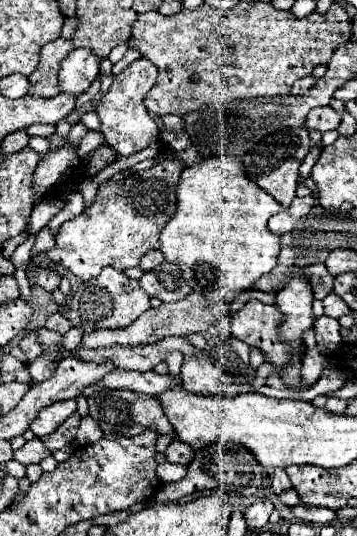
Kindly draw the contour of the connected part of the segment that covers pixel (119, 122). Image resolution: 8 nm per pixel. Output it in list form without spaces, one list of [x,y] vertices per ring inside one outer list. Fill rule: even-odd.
[[[140,58],[140,60],[132,62],[130,66],[126,66],[114,78],[110,90],[102,96],[102,100],[96,106],[96,114],[100,116],[100,122],[102,122],[100,130],[106,136],[106,144],[114,146],[118,150],[118,154],[122,154],[122,156],[140,152],[140,150],[144,150],[146,146],[150,146],[152,142],[158,142],[158,140],[161,140],[164,146],[172,148],[176,152],[182,152],[190,146],[190,138],[185,131],[171,131],[164,127],[160,130],[156,126],[156,122],[150,118],[150,114],[144,106],[144,96],[154,86],[156,76],[158,76],[156,66],[150,60]]]

